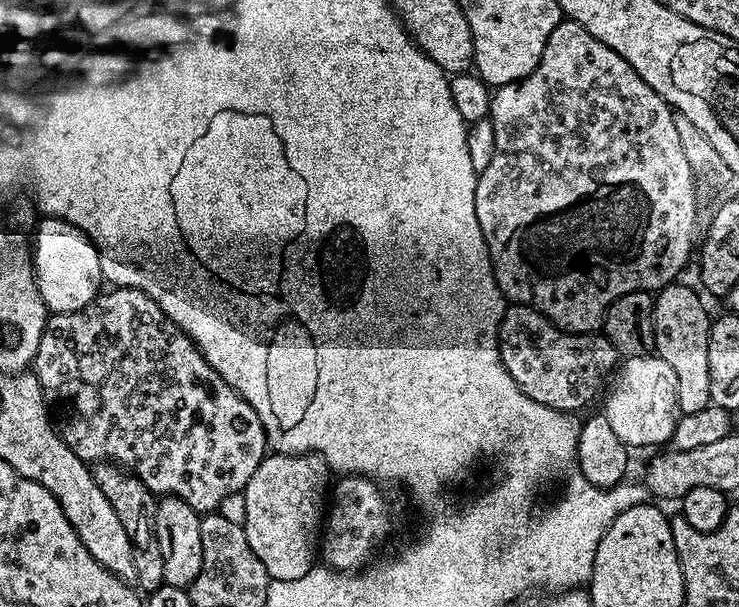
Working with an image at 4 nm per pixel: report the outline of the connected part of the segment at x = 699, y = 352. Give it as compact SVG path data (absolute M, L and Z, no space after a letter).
M673 282L654 296L655 355L674 370L677 378L678 406L683 414L694 414L712 403L710 398L710 358L708 357L708 329L710 315L692 288Z

